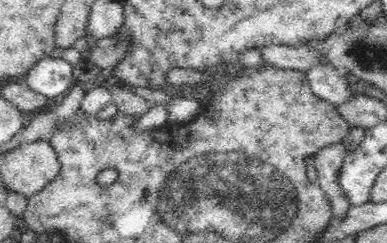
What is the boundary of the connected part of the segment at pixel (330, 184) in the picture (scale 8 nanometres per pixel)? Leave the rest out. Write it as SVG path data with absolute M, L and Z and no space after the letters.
M336 142L320 148L309 158L319 177L317 184L328 197L335 218L345 218L349 208L353 208L339 187L339 171L346 154L343 143Z

